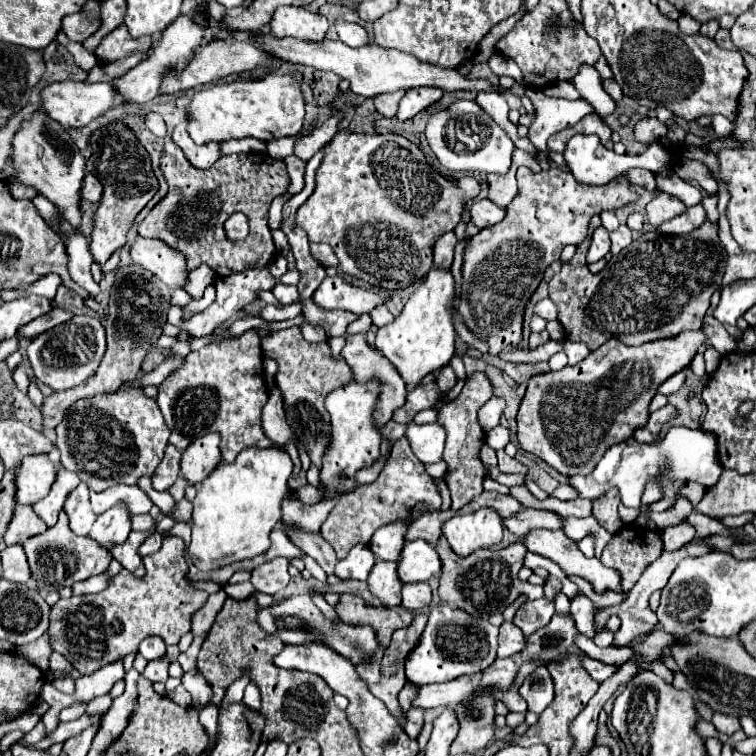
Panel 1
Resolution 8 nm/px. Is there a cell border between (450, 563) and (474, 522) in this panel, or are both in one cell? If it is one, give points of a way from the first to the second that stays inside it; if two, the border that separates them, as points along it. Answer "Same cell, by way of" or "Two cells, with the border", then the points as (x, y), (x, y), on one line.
Two cells, with the border (442, 536), (447, 538), (451, 549), (459, 557), (468, 557), (480, 548), (489, 548)

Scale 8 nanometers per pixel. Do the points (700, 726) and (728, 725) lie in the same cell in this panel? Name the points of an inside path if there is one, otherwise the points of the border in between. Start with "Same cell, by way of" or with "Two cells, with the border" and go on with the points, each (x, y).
Two cells, with the border (712, 722), (715, 726), (715, 729), (717, 729), (719, 733), (725, 734), (729, 737)

